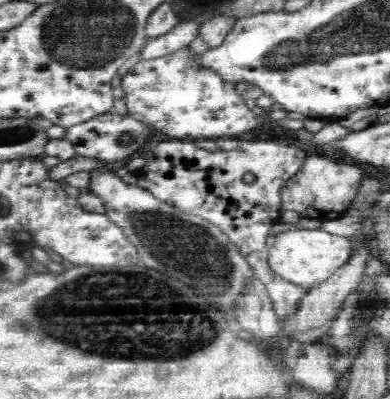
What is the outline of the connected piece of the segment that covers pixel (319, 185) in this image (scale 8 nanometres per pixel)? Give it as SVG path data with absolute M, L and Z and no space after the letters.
M311 155L305 159L299 172L294 174L279 190L278 208L282 212L295 212L301 218L321 222L339 219L349 208L357 184L365 178L361 167L345 165L329 159L329 156Z

